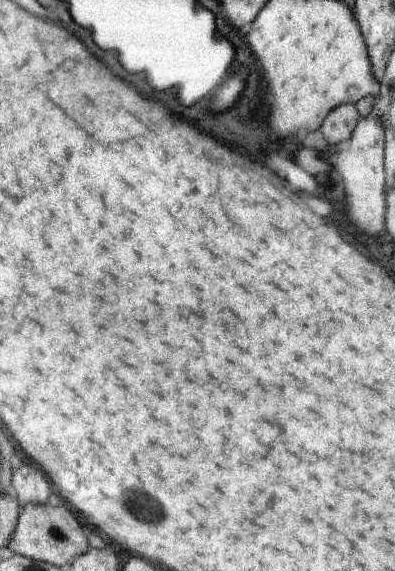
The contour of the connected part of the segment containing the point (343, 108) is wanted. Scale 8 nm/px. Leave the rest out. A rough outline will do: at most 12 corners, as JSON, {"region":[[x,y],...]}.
{"region":[[355,104],[327,114],[320,131],[329,144],[351,138],[360,116]]}

